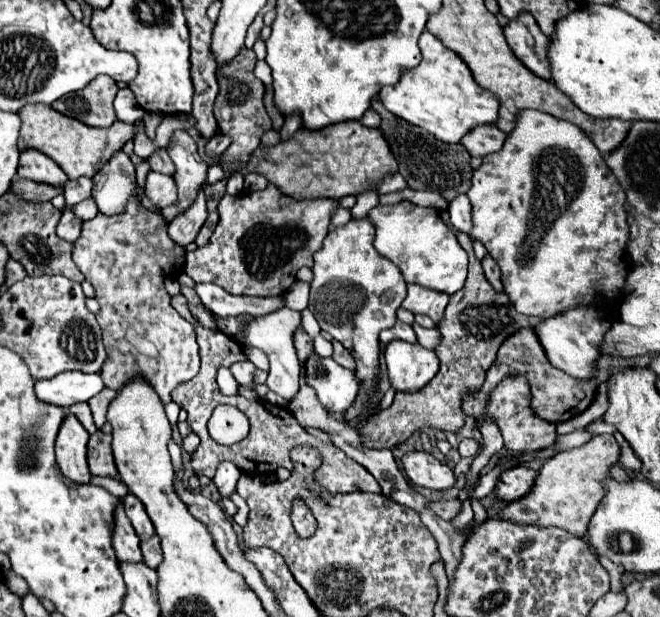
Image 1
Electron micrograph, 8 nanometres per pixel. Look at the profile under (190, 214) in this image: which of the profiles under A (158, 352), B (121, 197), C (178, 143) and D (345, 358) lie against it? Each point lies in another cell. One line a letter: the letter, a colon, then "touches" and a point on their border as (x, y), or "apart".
A: touches (173, 239)
B: apart
C: touches (187, 207)
D: apart

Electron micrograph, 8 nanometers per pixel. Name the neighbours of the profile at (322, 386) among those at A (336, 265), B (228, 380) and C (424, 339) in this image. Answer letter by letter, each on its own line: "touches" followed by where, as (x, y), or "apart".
A: touches (357, 377)
B: apart
C: apart

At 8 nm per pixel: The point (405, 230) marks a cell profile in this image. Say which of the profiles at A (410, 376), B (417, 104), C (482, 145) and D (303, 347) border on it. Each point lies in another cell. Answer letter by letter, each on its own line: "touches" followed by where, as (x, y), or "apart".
A: apart
B: apart
C: apart
D: apart

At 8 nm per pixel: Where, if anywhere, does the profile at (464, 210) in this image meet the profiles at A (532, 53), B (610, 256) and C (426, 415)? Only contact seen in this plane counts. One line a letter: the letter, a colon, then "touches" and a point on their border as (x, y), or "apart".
A: apart
B: touches (471, 212)
C: touches (461, 231)

